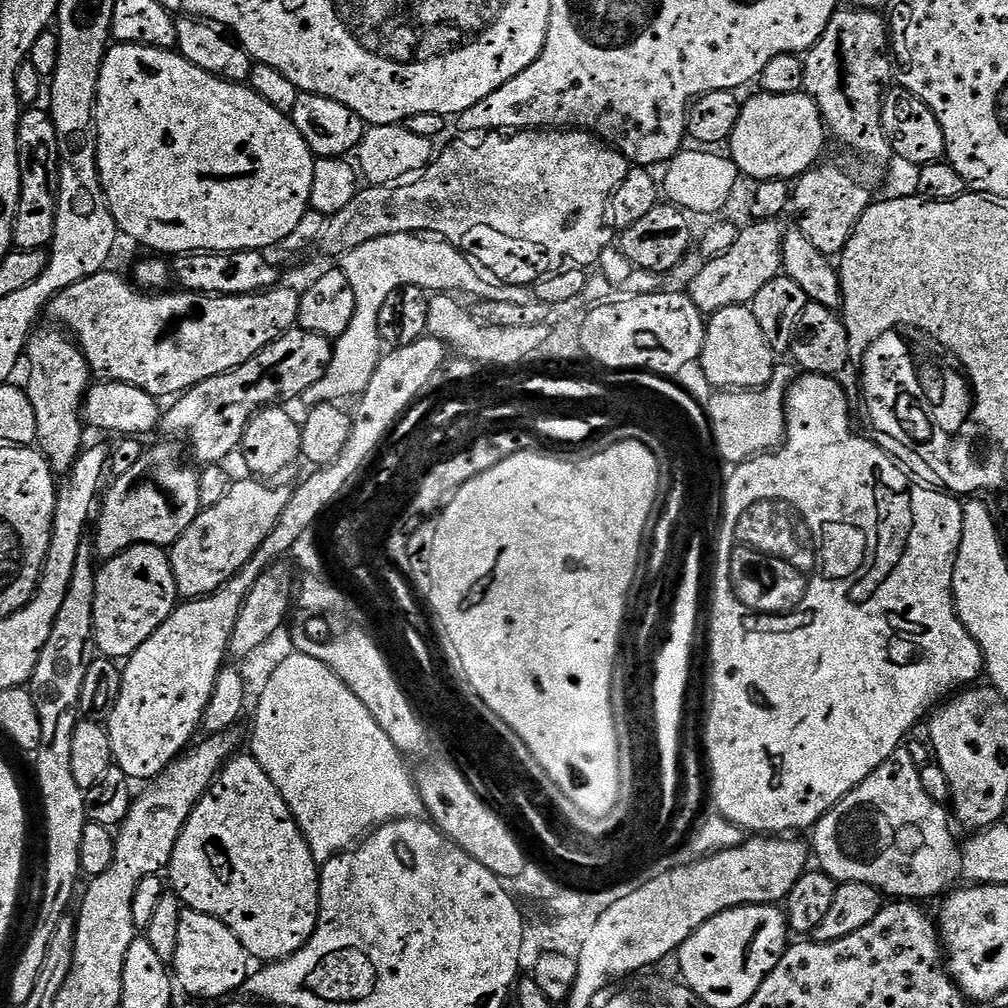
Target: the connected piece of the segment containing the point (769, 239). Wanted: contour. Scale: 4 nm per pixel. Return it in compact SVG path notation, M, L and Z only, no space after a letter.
M762 220L749 225L749 228L741 227L740 236L728 252L707 261L705 268L693 278L692 285L686 288L687 295L691 296L701 312L711 314L726 306L751 305L758 290L762 290L762 286L766 286L775 276L781 275L785 225L780 220Z

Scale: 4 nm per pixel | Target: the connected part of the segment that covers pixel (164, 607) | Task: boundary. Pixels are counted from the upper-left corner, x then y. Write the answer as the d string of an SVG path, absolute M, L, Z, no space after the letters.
M136 544L115 560L107 561L96 573L94 610L91 612L99 655L115 662L133 656L138 646L170 618L177 603L172 561L163 547Z

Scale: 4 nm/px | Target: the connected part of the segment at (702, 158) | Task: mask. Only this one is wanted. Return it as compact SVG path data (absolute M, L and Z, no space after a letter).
M692 146L689 152L687 150L677 152L668 161L663 172L663 195L675 207L691 214L693 217L712 216L715 212L717 214L723 213L726 202L734 190L734 184L742 180L742 173L736 167L732 158L718 158L717 155L710 154L696 146Z

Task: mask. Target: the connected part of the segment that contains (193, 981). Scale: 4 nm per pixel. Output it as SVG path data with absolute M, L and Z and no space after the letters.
M184 908L178 923L177 954L174 961L174 980L192 996L216 1000L219 996L231 997L232 991L243 989L250 975L250 957L238 938L221 920L210 914Z

